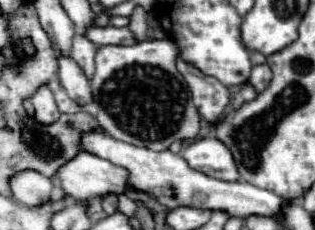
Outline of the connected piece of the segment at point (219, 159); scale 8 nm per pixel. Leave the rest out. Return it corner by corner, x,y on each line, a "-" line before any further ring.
214,136
194,140
182,150
182,158
186,158
190,168
200,170
206,176
230,182
240,178
230,148
224,142
218,142
218,138

